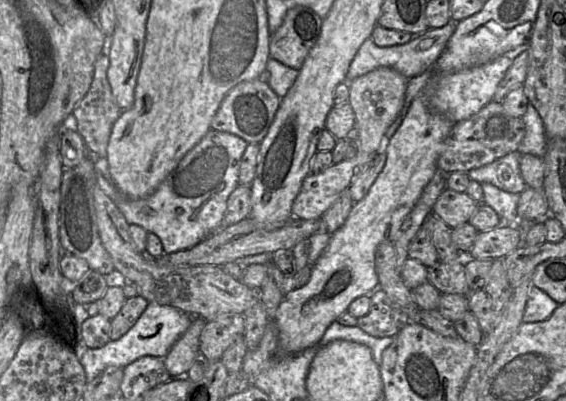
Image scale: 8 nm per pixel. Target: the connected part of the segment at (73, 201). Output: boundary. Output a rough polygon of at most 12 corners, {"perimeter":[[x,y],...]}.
{"perimeter":[[95,158],[64,169],[59,239],[66,254],[117,279],[94,208]]}

